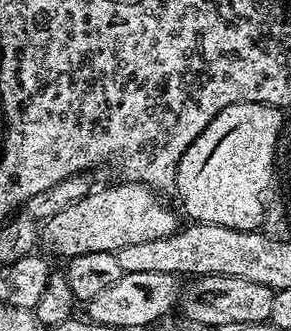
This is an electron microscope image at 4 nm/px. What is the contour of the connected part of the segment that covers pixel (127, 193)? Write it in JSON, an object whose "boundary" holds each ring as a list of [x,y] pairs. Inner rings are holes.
{"boundary":[[[120,181],[117,187],[104,187],[93,190],[82,201],[70,205],[62,213],[54,213],[42,227],[42,243],[56,255],[64,255],[65,260],[78,257],[82,253],[117,252],[126,245],[142,245],[142,241],[158,241],[158,237],[170,237],[178,230],[176,215],[163,203],[161,196],[153,188],[135,181]]]}

